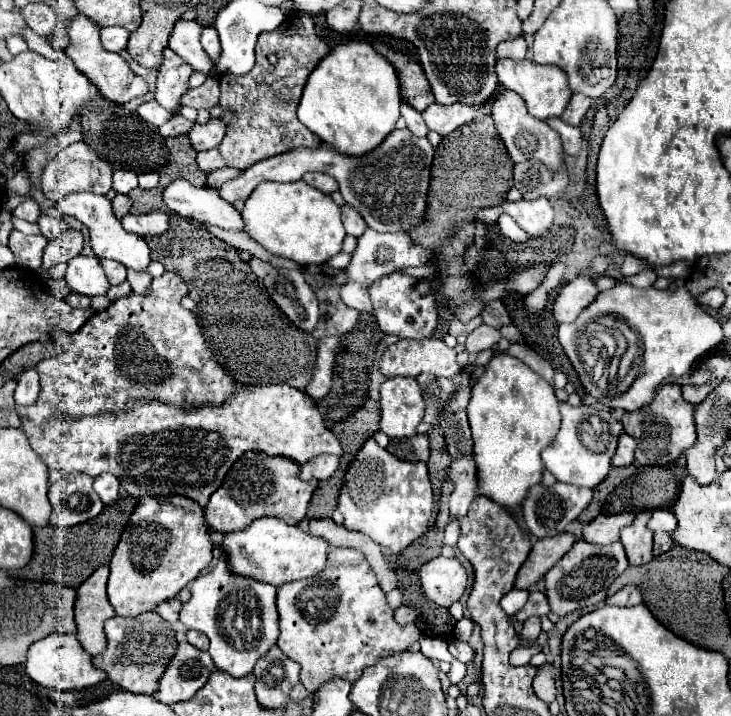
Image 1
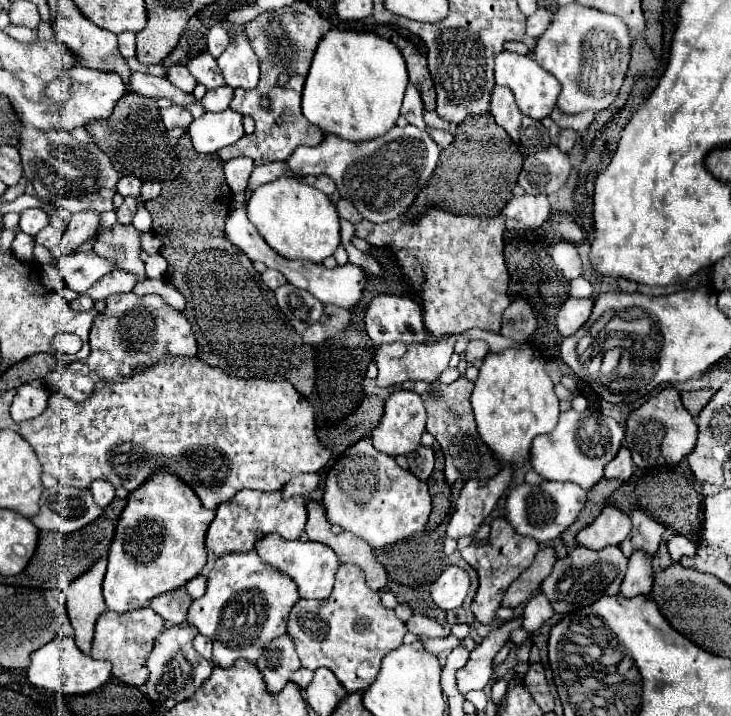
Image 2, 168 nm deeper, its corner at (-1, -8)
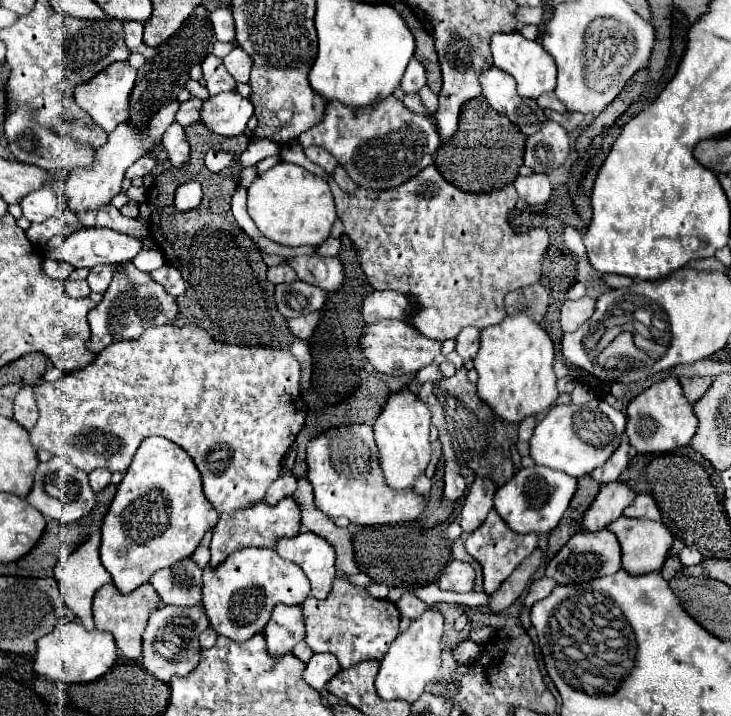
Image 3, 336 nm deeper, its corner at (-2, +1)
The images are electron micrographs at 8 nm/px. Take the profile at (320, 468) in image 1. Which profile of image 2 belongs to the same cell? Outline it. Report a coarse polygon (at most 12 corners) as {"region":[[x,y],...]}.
{"region":[[299,474],[283,486],[283,496],[309,496],[321,484],[319,474]]}

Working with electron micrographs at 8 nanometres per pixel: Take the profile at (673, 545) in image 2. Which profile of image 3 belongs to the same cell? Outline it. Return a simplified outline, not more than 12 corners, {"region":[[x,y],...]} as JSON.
{"region":[[698,549],[680,551],[682,565],[698,565],[704,555]]}

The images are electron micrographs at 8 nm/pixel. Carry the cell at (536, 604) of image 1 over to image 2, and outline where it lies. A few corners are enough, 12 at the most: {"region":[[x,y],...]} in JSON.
{"region":[[523,618],[497,626],[457,670],[461,694],[483,690],[493,658],[523,628]]}

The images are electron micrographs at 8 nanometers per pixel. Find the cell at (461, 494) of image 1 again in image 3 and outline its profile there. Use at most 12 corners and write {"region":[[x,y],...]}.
{"region":[[476,477],[460,513],[460,527],[476,531],[494,507],[496,485]]}

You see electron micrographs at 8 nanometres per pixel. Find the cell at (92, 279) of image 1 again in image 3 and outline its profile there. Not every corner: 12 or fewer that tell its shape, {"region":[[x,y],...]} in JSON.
{"region":[[78,229],[52,257],[72,267],[126,263],[140,237]]}

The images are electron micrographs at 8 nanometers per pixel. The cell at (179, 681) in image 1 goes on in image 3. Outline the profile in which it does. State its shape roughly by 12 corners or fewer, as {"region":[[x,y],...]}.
{"region":[[160,605],[142,633],[142,665],[160,681],[200,661],[202,605]]}

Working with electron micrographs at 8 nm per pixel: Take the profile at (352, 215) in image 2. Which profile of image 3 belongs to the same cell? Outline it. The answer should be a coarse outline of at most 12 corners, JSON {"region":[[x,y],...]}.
{"region":[[336,167],[334,175],[336,183],[344,191],[354,191],[356,185],[350,181],[346,169]]}

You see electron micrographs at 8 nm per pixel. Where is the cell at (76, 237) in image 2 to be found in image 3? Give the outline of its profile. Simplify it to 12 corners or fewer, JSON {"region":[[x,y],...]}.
{"region":[[180,101],[146,123],[108,135],[94,165],[68,175],[72,213],[98,209],[122,191],[126,169],[160,143]]}

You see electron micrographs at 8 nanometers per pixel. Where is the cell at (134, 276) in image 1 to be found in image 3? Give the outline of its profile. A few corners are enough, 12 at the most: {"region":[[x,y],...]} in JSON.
{"region":[[114,205],[90,209],[78,221],[84,227],[108,227],[146,237],[148,227],[124,217]]}

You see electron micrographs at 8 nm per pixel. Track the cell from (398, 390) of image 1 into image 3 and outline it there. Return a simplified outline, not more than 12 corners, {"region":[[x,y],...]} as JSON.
{"region":[[396,391],[374,423],[380,467],[394,491],[424,475],[430,411]]}

